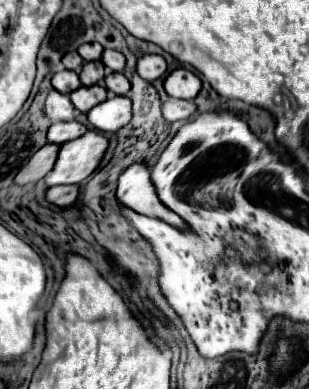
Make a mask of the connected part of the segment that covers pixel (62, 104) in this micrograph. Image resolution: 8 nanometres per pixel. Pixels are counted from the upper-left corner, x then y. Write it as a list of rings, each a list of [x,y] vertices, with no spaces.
[[[51,90],[45,102],[45,114],[51,122],[65,122],[75,118],[75,106],[71,104],[67,94],[61,94],[57,90]]]

